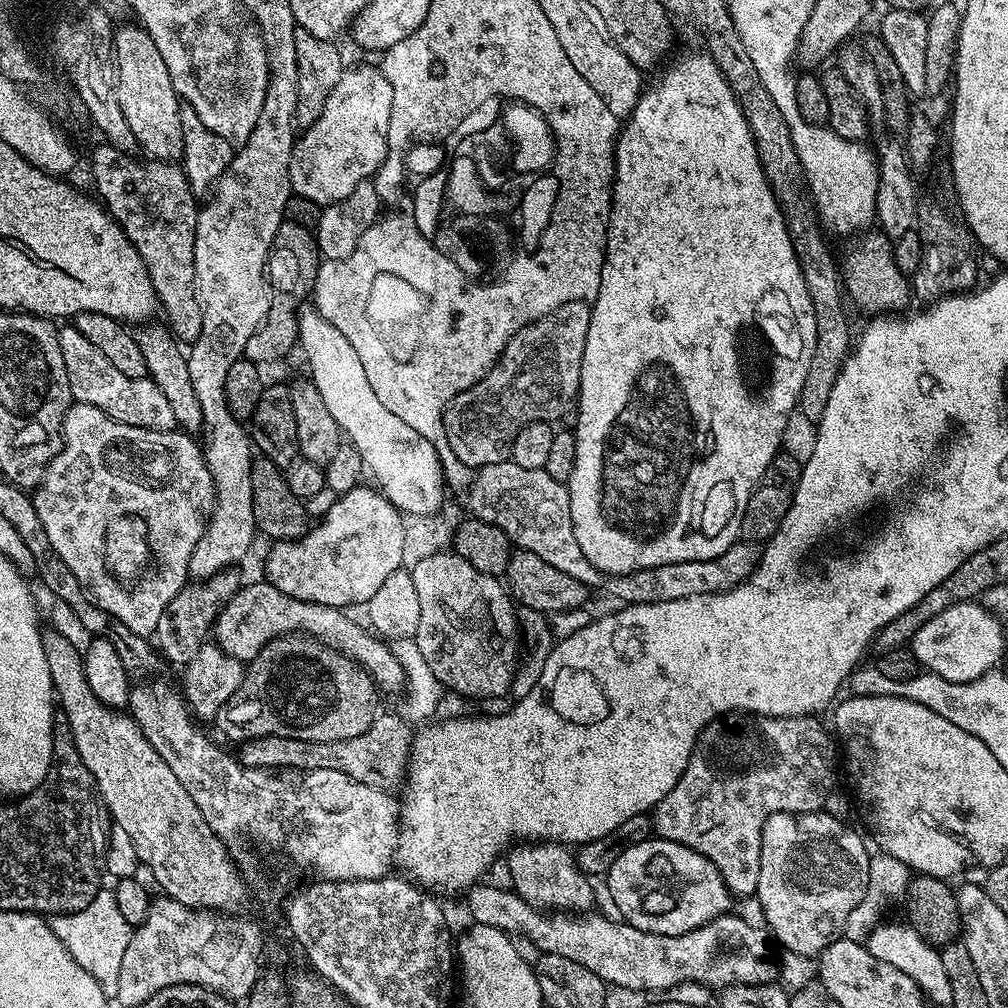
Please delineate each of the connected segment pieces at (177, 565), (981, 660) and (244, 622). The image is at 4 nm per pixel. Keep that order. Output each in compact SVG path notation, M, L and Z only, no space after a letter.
M73 403L64 416L63 434L64 447L53 455L56 456L53 460L47 461L44 475L32 496L32 504L38 510L38 518L42 518L42 526L46 526L46 538L50 538L50 546L54 546L58 558L62 558L62 562L66 562L66 566L70 566L70 570L76 575L78 582L88 595L93 598L98 597L98 606L103 612L107 612L113 621L121 620L129 633L151 633L154 624L151 619L143 620L144 604L148 607L149 617L155 618L160 615L161 607L171 602L178 595L180 589L185 586L189 579L188 559L198 538L202 538L210 519L210 513L214 508L216 491L212 485L212 475L208 464L204 461L201 445L197 441L196 445L192 441L195 439L183 430L155 432L138 426L126 426L94 406L77 403Z
M959 601L954 606L942 610L926 622L916 634L914 634L910 650L916 655L921 669L933 672L936 676L948 679L952 683L966 683L978 679L979 676L993 671L999 660L1004 656L1004 628L1003 623L984 607L983 603L973 601Z
M261 580L252 584L245 583L224 604L223 610L216 616L213 624L212 638L224 653L247 664L265 645L279 636L310 635L364 668L383 693L401 691L404 688L405 674L391 647L367 627L362 628L348 615L350 614L343 609L290 598L267 580Z

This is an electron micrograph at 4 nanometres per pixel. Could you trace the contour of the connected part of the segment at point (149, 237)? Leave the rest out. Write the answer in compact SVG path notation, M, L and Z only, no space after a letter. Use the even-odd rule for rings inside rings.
M107 142L101 145L92 156L92 176L100 191L99 199L138 250L172 335L177 341L191 346L202 331L202 311L195 297L194 244L198 203L192 197L194 189L179 163L139 164L131 160L133 157L129 153L113 148Z

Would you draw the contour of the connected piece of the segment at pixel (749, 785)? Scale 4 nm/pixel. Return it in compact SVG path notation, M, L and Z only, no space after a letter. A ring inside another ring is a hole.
M756 716L749 724L733 728L704 729L690 762L678 778L674 790L666 794L651 813L655 835L661 840L673 840L702 854L722 874L724 885L733 897L755 897L760 869L760 847L764 824L779 812L843 813L844 796L836 777L838 748L833 737L810 716Z

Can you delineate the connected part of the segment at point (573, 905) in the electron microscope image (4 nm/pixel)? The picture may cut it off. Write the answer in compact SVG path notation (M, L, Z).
M520 842L507 853L511 887L528 904L544 910L571 910L576 914L589 911L592 904L593 881L576 865L573 853L555 842Z

